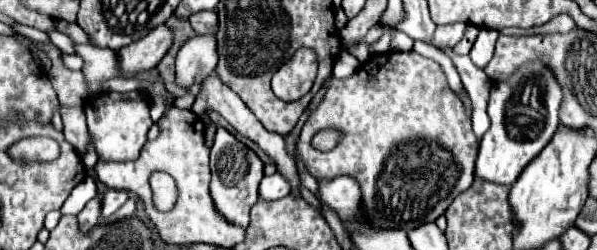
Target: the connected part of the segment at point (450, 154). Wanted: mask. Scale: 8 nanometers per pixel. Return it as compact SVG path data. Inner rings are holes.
M407 51L407 53L381 53L381 55L371 55L367 63L363 63L363 67L359 67L353 75L345 77L345 79L335 79L331 77L329 81L329 87L325 91L325 97L321 99L321 103L309 113L309 119L305 121L303 129L301 129L301 137L299 137L299 151L301 151L301 157L309 169L309 173L317 179L323 179L323 177L337 177L337 175L353 175L359 183L361 183L361 189L363 189L363 205L365 205L365 215L369 221L373 221L373 225L379 225L379 227L401 227L401 229L413 229L413 227L419 227L423 223L429 223L429 221L435 221L439 215L445 213L445 209L453 203L453 199L457 195L461 195L463 191L467 191L473 183L473 169L475 169L475 157L477 157L477 137L471 129L471 115L467 113L467 109L463 107L461 99L449 89L449 83L447 83L447 77L441 69L439 63L435 63L433 59L427 59L427 57L421 57L419 53L415 51ZM323 129L335 129L339 131L339 143L337 147L333 147L331 151L319 151L311 145L311 139L323 131Z

